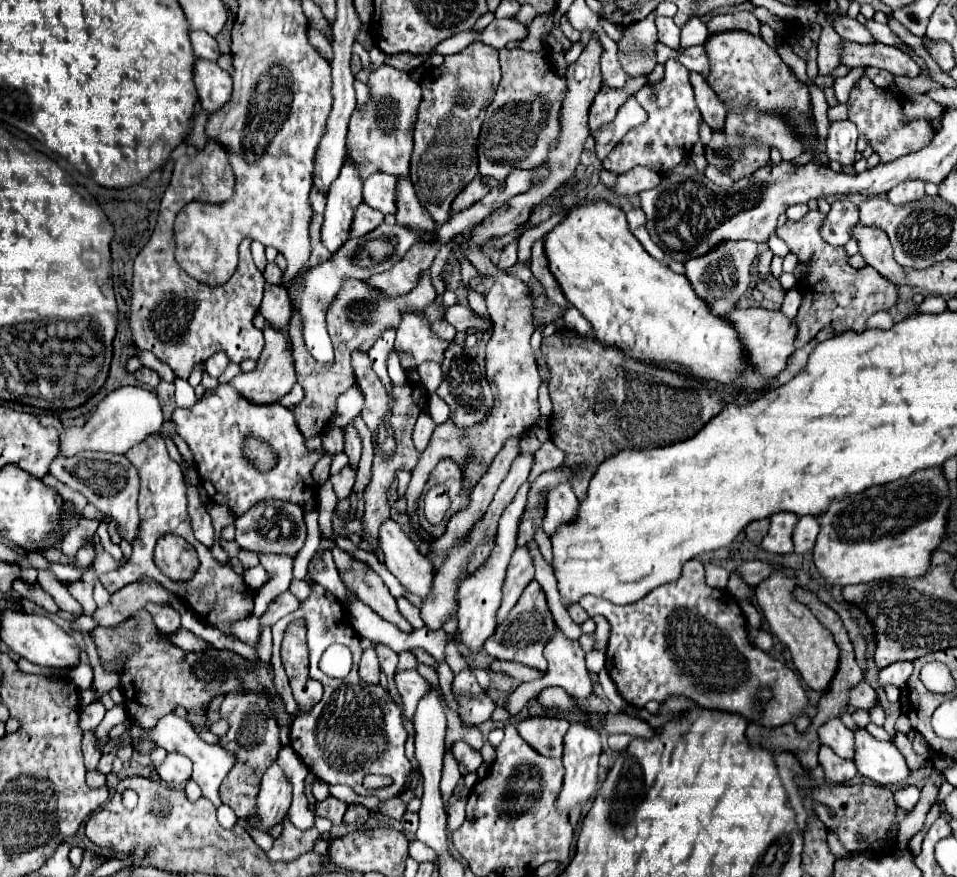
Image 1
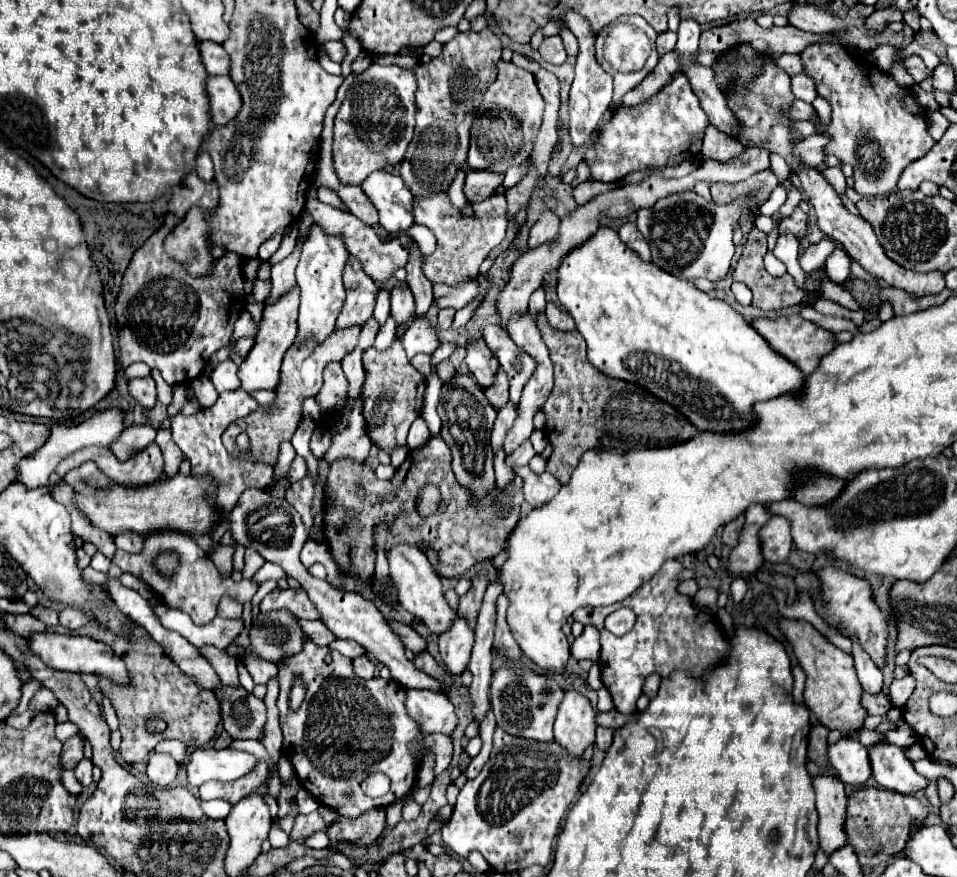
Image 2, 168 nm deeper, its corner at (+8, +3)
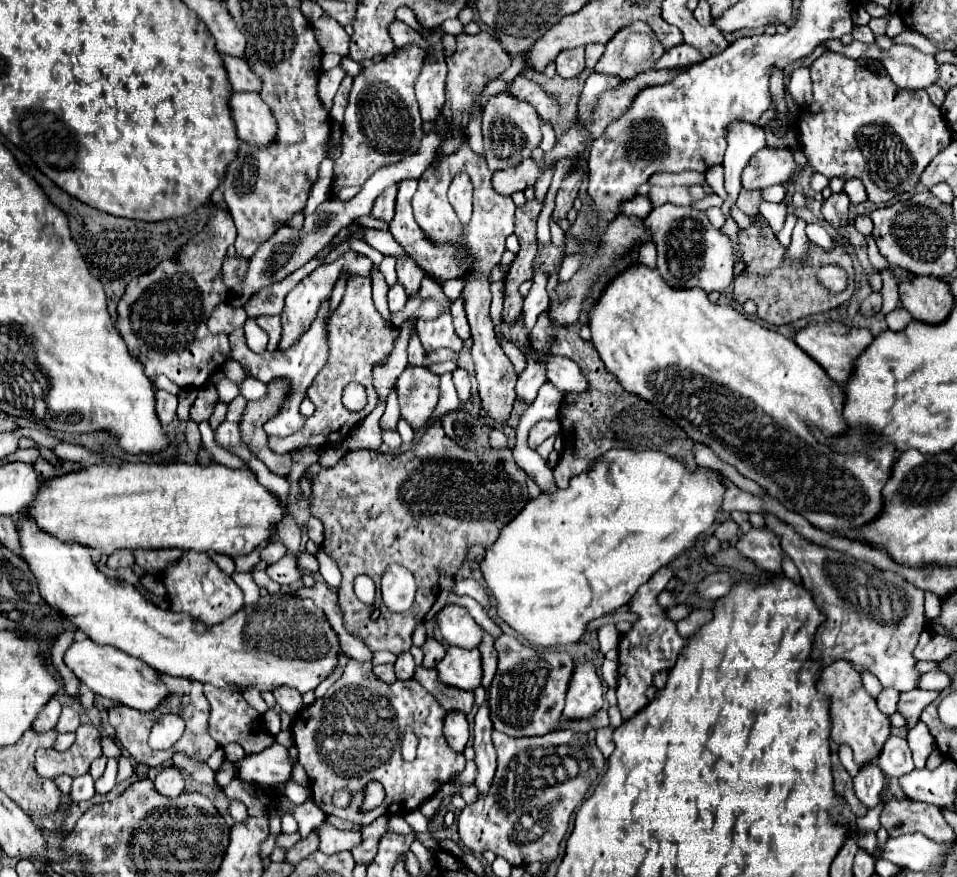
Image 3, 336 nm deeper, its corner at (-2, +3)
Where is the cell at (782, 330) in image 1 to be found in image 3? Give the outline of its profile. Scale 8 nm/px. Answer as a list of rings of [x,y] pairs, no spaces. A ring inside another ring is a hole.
[[[830,322],[830,324],[812,324],[812,326],[806,326],[804,330],[800,330],[796,336],[794,336],[794,342],[806,352],[810,354],[824,370],[826,374],[838,382],[838,384],[846,384],[852,374],[854,374],[854,362],[856,358],[872,344],[874,336],[870,330],[866,328],[850,328],[850,326],[844,326],[840,322]]]

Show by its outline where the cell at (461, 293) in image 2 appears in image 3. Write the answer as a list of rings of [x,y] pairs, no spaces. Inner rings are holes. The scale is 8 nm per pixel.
[[[422,278],[420,290],[414,296],[408,296],[406,306],[400,312],[390,312],[390,324],[400,328],[404,324],[404,318],[422,318],[422,320],[434,320],[440,312],[450,308],[450,300],[446,298],[444,290],[432,280]]]

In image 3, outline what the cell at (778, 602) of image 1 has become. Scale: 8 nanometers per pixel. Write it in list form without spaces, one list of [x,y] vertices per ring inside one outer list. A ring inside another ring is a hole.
[[[836,660],[834,664],[822,670],[818,690],[830,696],[832,740],[836,744],[848,744],[854,752],[854,762],[858,766],[866,766],[874,762],[880,756],[892,728],[890,728],[888,716],[878,710],[876,700],[864,690],[860,674],[846,660]]]

